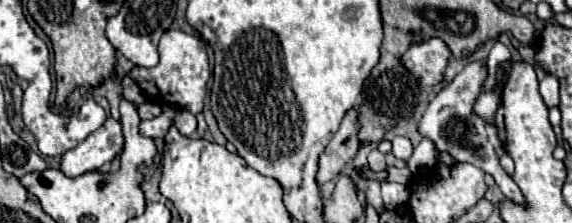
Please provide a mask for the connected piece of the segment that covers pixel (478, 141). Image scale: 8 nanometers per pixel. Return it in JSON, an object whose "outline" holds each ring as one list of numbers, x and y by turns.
{"outline":[[474,61,474,63,466,65,462,69,462,73,456,75,454,81,450,85,446,85,434,97,434,101,428,105,428,109,420,121,420,131,424,137,434,141,438,151,448,151,458,161,472,163,472,165,480,167,482,171,490,173,494,177,494,181,498,183,498,187,502,189,502,193,506,195,506,199,512,199,512,203,524,203,524,193,520,191,520,187,516,187,512,177,508,177,506,171,500,167,500,157,506,151,498,139,496,127,488,125,482,119,472,115,472,105,480,97,480,87,482,87,484,79,486,79,486,65,484,63]]}

